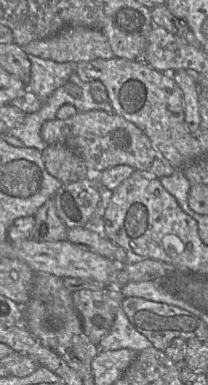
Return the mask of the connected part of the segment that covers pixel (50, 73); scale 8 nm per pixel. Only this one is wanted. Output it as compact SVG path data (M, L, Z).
M34 55L28 57L31 62L31 78L27 87L43 104L56 89L69 81L70 75L75 72L76 63L58 63Z

